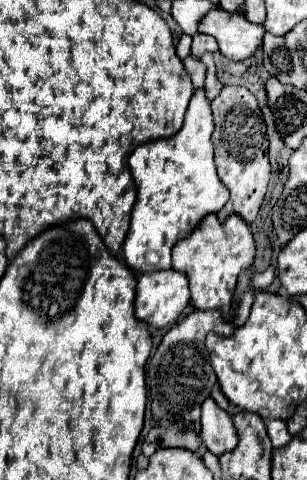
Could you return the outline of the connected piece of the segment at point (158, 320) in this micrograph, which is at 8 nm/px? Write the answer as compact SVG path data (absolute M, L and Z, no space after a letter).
M177 270L145 272L137 276L135 318L147 326L165 328L173 324L189 304L187 276Z

